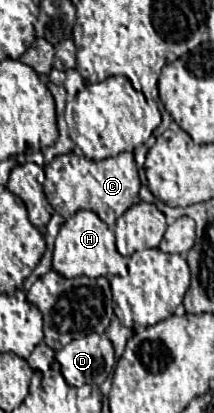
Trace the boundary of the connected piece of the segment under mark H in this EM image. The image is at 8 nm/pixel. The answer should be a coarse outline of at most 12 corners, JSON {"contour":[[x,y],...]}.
{"contour":[[77,211],[55,239],[63,277],[127,275],[115,233]]}

